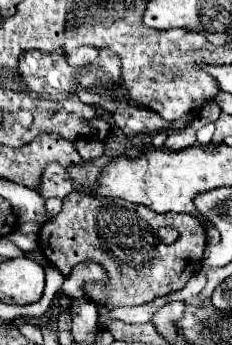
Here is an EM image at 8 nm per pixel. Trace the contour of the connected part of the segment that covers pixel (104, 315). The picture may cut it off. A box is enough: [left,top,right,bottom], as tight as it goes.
[99,298,165,328]

